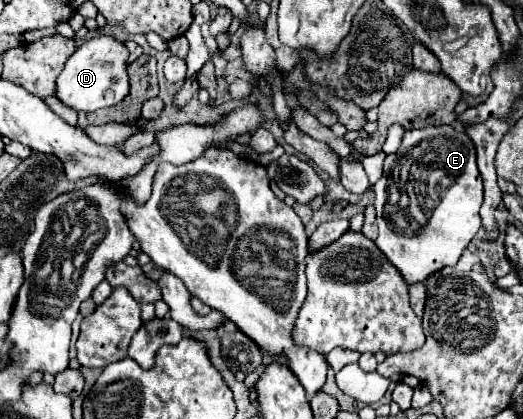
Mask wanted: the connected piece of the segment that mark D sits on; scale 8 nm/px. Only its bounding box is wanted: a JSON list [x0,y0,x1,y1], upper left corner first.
[56,37,126,111]

